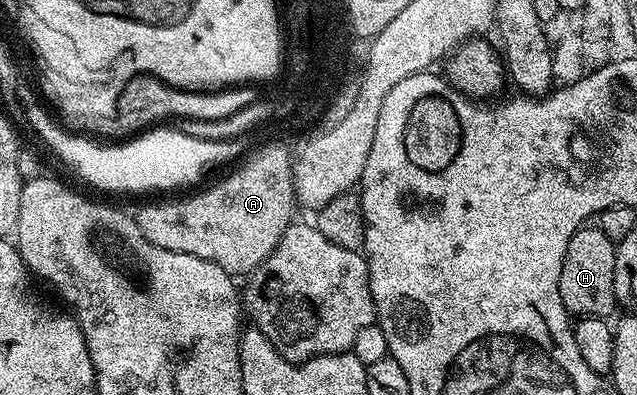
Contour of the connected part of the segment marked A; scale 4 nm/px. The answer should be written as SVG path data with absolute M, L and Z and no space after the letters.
M271 148L269 151L261 152L261 155L253 158L248 157L244 162L242 168L234 170L230 176L222 178L218 184L213 184L210 188L205 188L202 192L197 192L194 196L185 196L182 200L165 200L162 204L145 204L138 212L135 212L135 219L137 222L137 232L148 244L159 246L163 250L175 250L179 254L195 254L195 258L203 258L207 262L215 262L215 266L219 266L223 271L228 272L230 276L240 277L240 272L244 274L252 274L256 268L263 263L267 257L275 250L275 246L279 242L279 238L283 238L285 231L289 229L289 225L294 223L295 216L293 211L298 211L299 205L297 202L297 195L293 189L293 160L286 158L285 154L280 149Z

